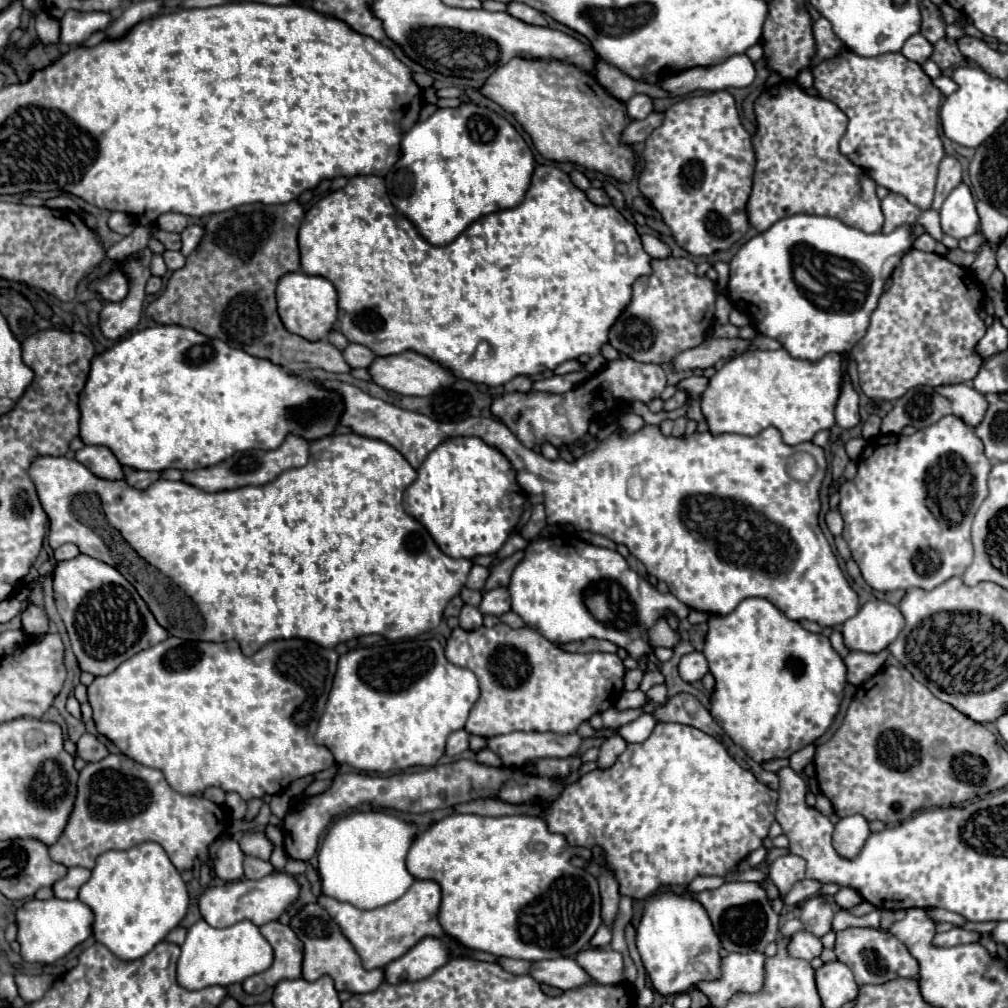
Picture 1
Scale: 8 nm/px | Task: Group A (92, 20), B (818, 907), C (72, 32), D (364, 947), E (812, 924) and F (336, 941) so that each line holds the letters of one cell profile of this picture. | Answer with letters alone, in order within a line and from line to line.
A C
B E
D
F

